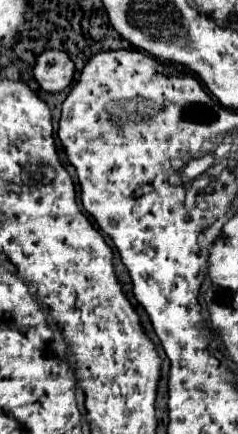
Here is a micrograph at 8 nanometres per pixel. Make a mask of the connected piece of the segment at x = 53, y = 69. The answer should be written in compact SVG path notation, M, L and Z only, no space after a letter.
M45 50L33 68L33 76L45 92L61 92L73 80L75 66L61 50Z

